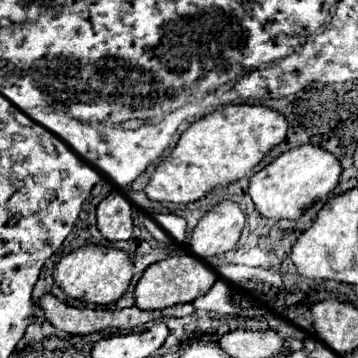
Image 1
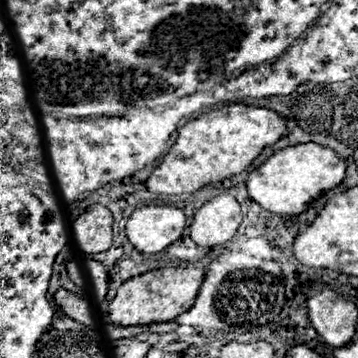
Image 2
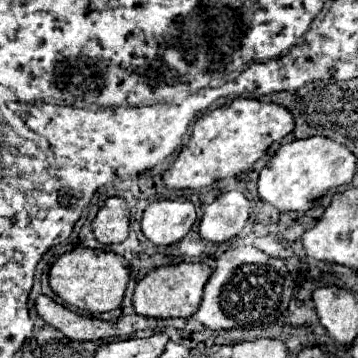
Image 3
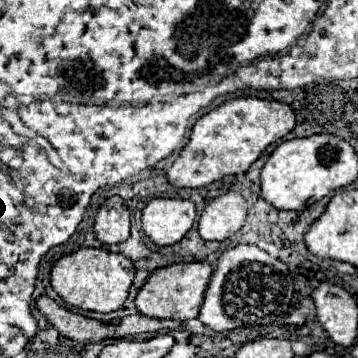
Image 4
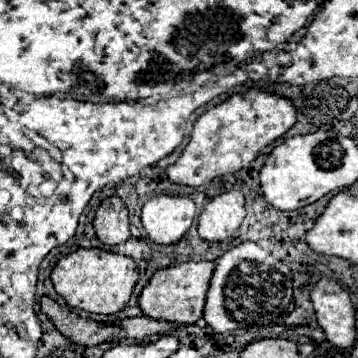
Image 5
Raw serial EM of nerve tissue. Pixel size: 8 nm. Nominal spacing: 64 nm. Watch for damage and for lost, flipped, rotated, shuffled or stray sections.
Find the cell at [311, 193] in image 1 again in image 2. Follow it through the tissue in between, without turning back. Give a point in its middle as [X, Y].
[289, 182]

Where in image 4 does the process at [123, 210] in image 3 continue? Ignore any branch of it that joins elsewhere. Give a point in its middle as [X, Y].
[113, 223]

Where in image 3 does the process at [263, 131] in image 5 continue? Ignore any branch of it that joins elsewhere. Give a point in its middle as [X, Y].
[226, 142]

